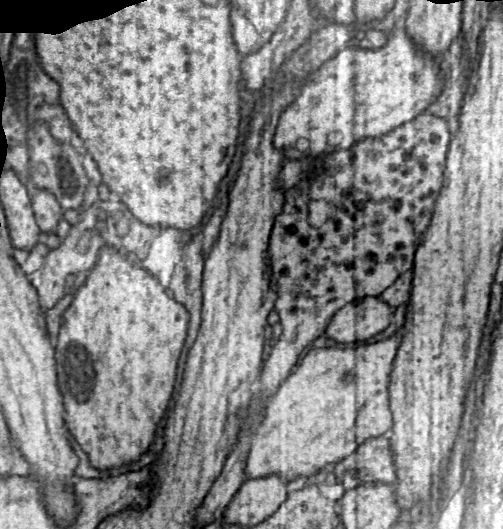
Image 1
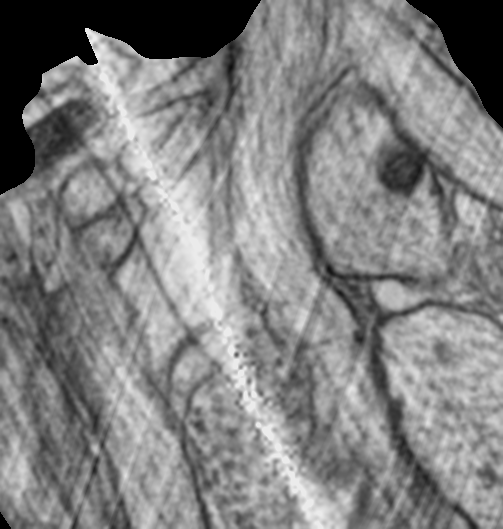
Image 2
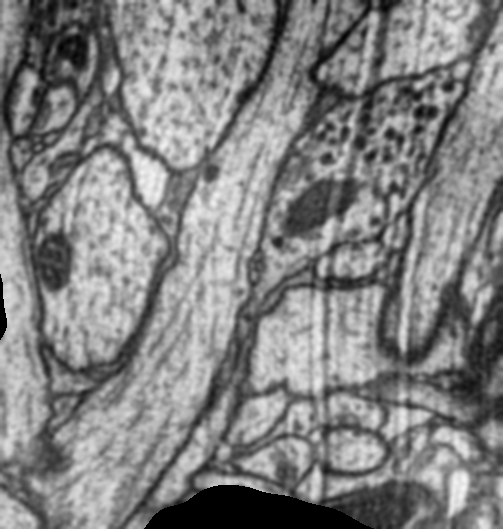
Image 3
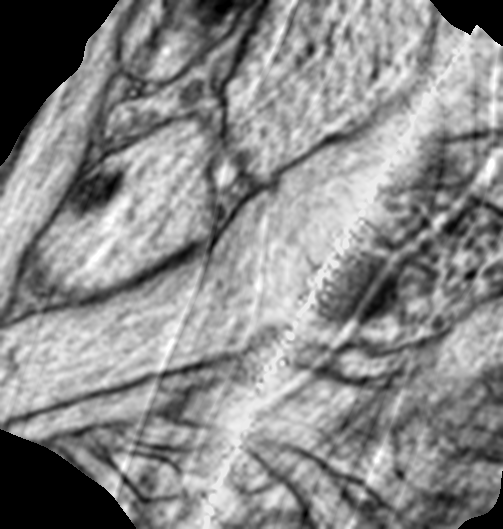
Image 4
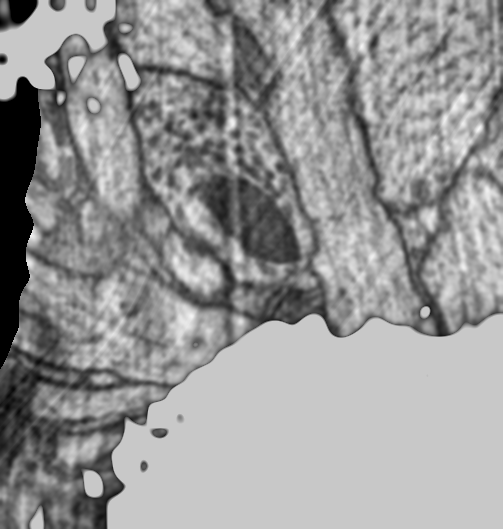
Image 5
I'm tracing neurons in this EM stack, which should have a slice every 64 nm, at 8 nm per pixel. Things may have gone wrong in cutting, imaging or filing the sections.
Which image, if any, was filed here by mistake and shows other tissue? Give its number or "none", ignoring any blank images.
none

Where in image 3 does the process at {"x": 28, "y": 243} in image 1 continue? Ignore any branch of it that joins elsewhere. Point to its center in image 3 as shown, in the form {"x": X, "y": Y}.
{"x": 24, "y": 101}

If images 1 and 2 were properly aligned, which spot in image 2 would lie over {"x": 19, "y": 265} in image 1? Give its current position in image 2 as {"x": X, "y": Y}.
{"x": 502, "y": 210}

